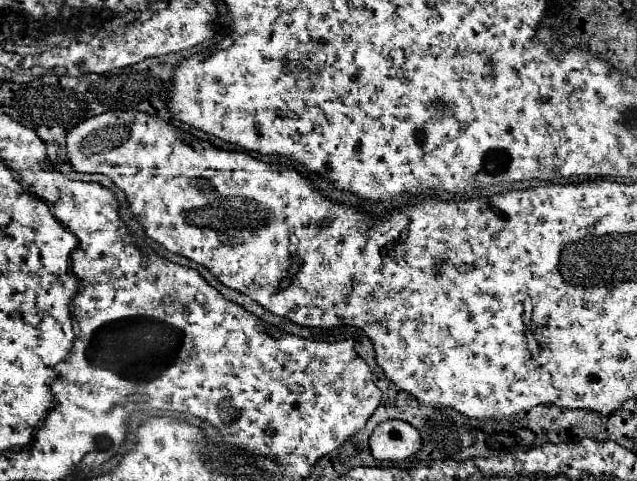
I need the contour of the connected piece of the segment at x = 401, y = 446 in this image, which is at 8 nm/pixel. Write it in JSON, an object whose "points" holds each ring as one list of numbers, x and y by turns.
{"points":[[383,421,371,433,369,447,377,461,405,461,421,449,421,435,405,421]]}

